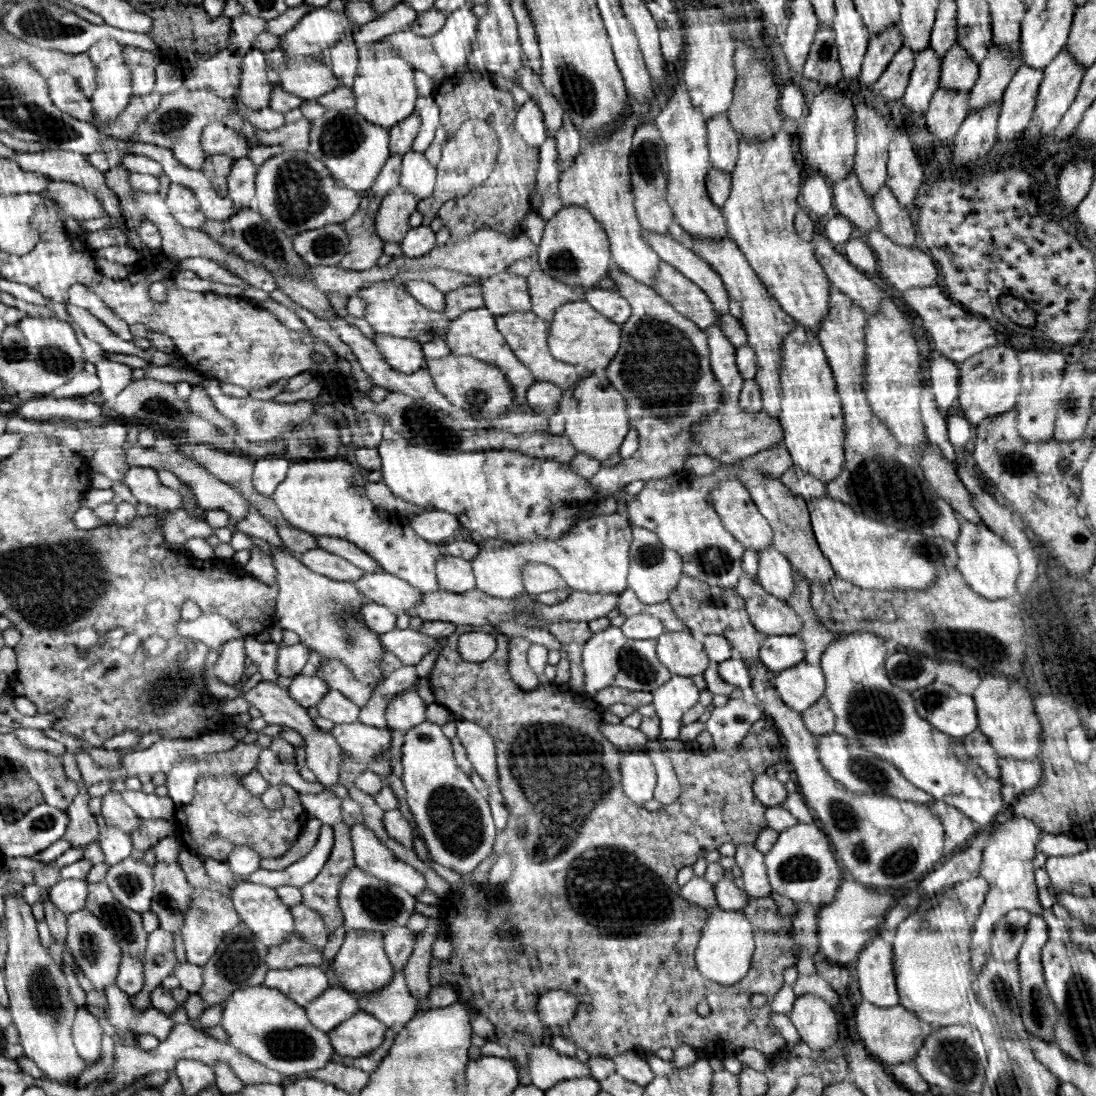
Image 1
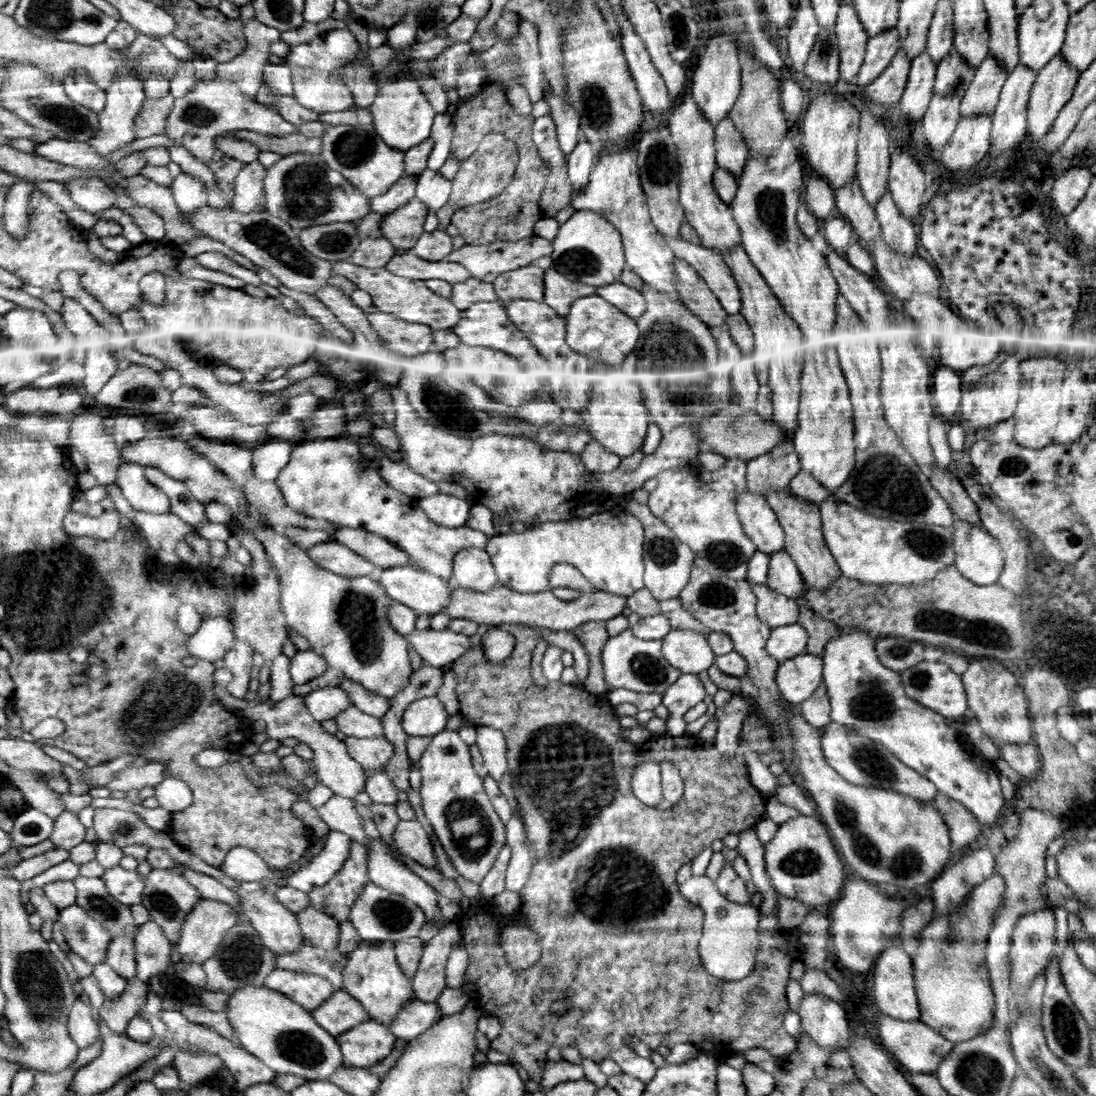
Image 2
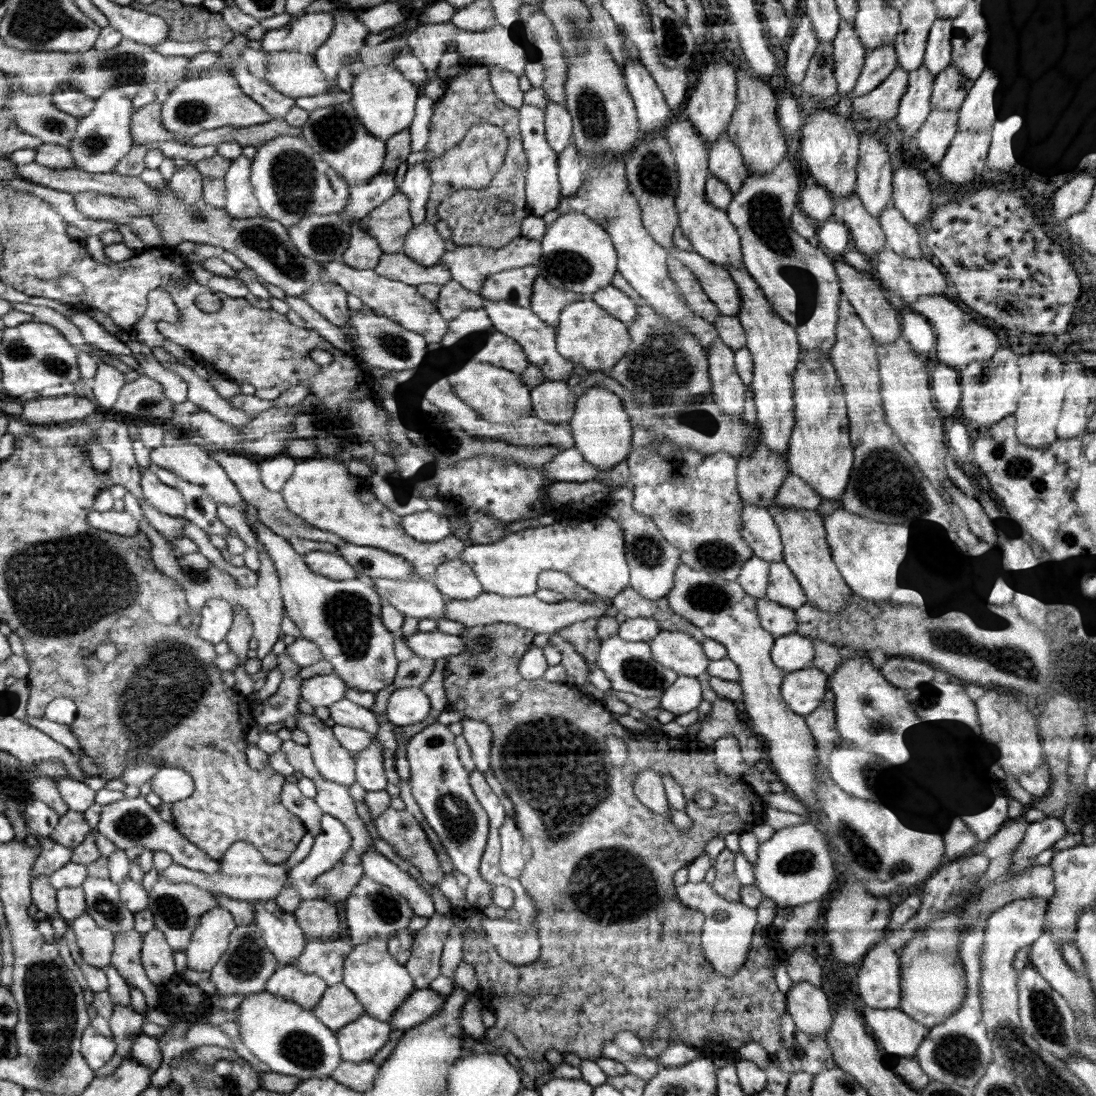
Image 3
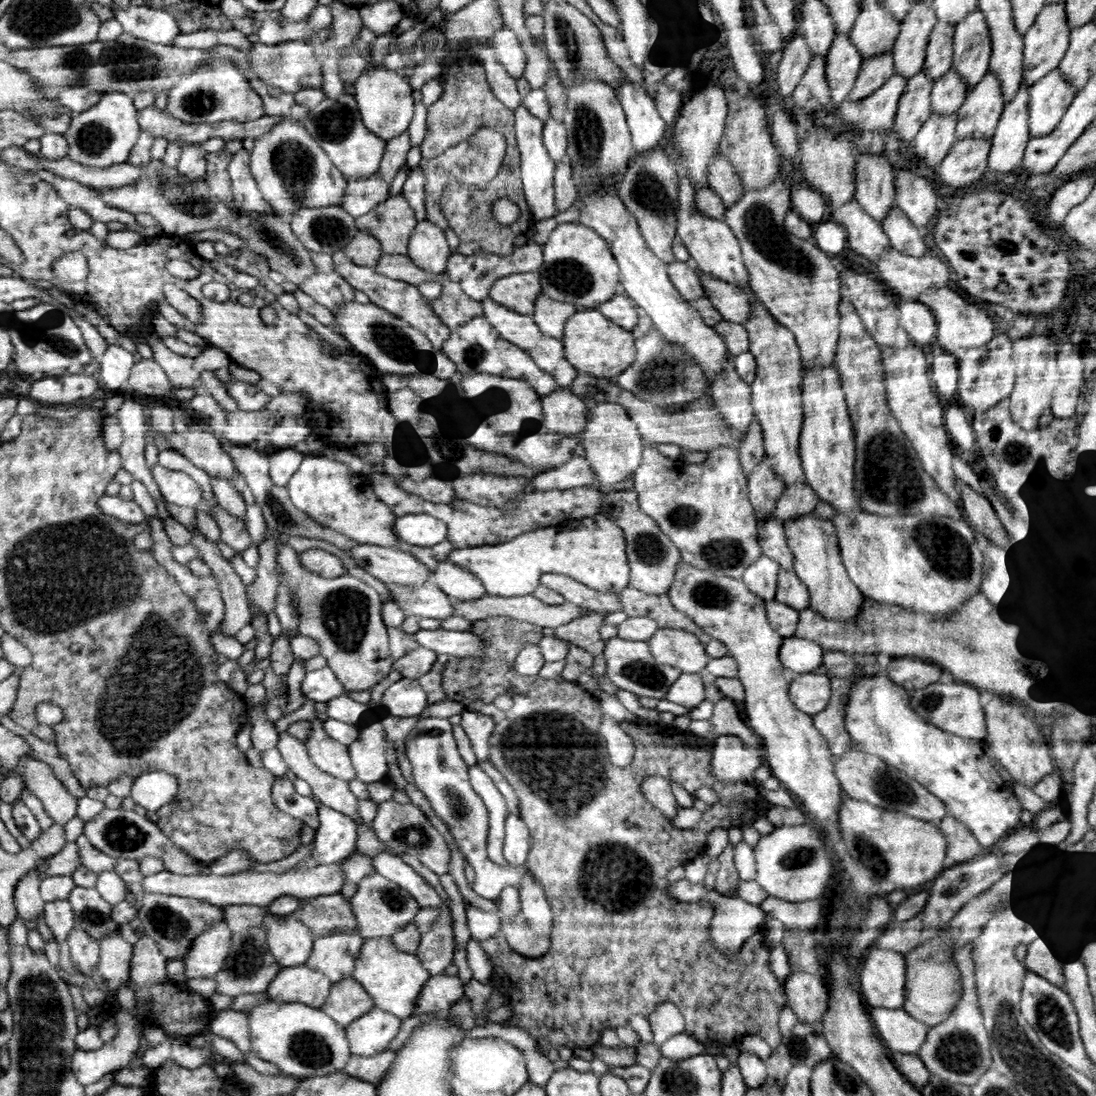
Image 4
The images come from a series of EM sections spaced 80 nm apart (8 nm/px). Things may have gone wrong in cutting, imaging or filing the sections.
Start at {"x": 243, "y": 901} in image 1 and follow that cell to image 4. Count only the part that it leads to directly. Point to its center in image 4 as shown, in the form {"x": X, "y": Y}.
{"x": 292, "y": 943}

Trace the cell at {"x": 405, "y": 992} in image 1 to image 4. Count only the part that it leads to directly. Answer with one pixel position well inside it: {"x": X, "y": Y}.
{"x": 441, "y": 992}

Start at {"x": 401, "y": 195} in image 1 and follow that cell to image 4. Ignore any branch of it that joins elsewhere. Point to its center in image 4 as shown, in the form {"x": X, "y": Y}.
{"x": 392, "y": 223}

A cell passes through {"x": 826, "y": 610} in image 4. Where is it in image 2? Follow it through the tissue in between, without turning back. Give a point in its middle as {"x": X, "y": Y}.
{"x": 803, "y": 537}

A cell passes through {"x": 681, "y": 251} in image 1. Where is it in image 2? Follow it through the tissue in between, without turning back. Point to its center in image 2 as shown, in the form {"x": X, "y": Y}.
{"x": 713, "y": 269}

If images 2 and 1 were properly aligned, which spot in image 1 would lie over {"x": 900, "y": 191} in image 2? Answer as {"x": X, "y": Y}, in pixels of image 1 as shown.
{"x": 901, "y": 193}

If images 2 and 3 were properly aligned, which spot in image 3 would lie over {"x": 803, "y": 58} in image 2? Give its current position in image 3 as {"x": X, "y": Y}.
{"x": 801, "y": 65}

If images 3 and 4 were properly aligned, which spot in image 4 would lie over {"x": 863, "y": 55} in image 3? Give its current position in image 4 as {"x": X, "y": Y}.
{"x": 861, "y": 56}

